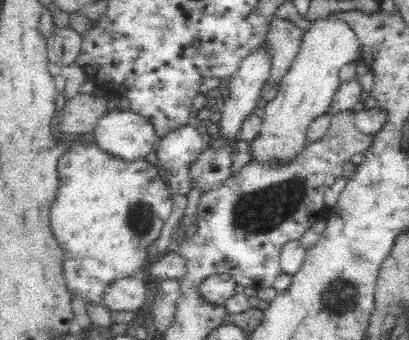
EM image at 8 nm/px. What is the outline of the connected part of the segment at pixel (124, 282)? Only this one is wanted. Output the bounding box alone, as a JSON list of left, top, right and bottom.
[102,272,146,313]

